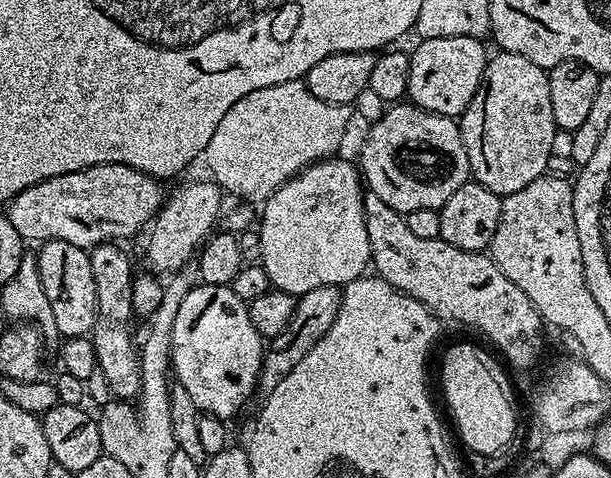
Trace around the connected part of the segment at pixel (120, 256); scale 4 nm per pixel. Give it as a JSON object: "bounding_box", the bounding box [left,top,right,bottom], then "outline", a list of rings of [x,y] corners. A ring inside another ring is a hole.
{"bounding_box":[90,242,140,401],"outline":[[[115,242],[100,243],[90,251],[90,273],[94,273],[94,293],[98,293],[96,306],[96,324],[92,327],[91,341],[96,354],[96,366],[99,374],[104,374],[104,383],[113,391],[115,398],[120,401],[135,400],[140,394],[140,352],[138,343],[132,340],[132,319],[136,315],[134,297],[132,296],[132,277],[134,268],[123,251],[123,246]]]}

